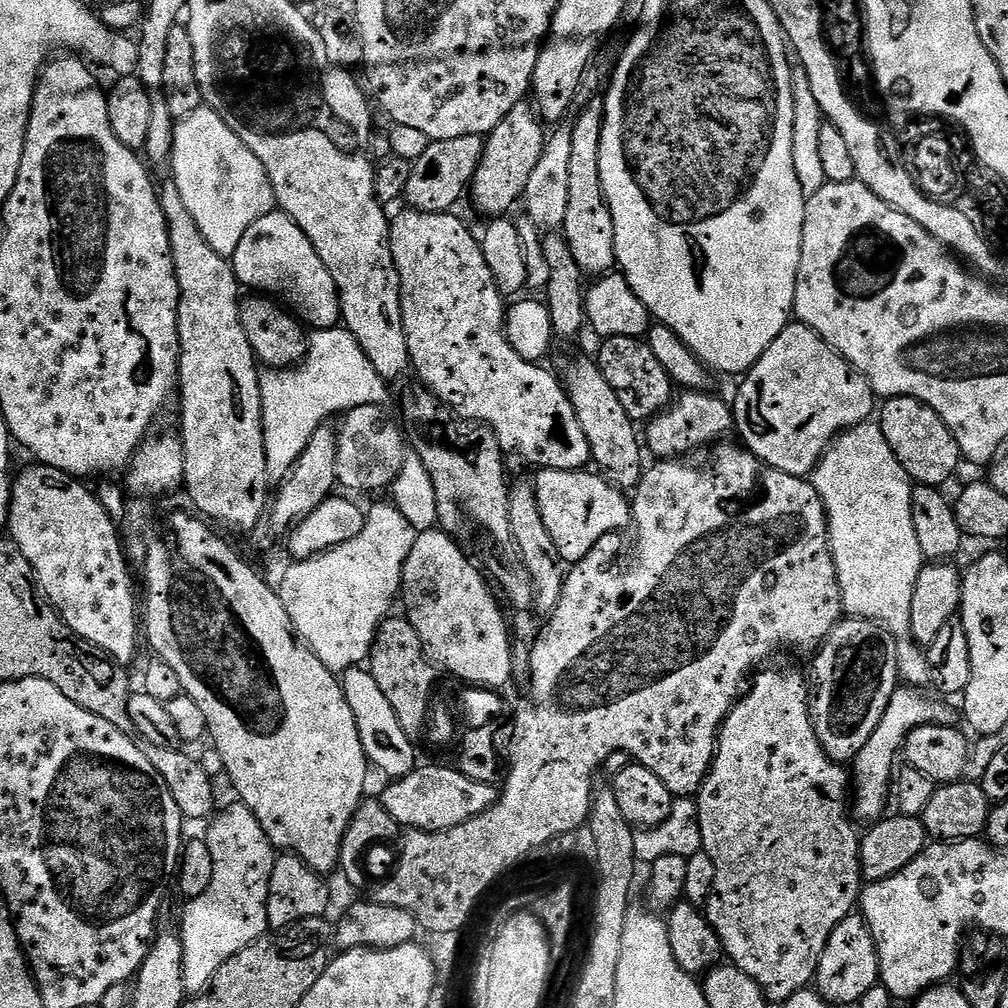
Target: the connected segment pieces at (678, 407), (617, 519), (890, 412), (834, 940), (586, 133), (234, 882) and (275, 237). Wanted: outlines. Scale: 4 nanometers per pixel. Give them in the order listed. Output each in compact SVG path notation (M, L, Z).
M687 390L681 391L679 395L673 399L672 403L660 413L659 416L653 416L647 421L648 428L648 444L646 440L646 448L656 455L656 458L680 458L685 454L683 452L692 452L695 448L707 449L709 446L715 445L717 442L723 441L724 436L734 428L734 412L724 400L719 400L718 397L712 396L711 391L707 392L690 392Z
M546 468L535 473L534 483L538 510L542 510L542 522L558 546L561 560L569 565L577 564L603 536L619 533L632 522L630 500L621 489L608 483L603 475L592 470L567 472Z
M893 396L885 399L878 412L878 423L882 434L886 434L890 450L894 450L894 458L898 458L902 470L906 470L917 485L940 488L955 474L956 467L962 464L960 447L958 442L954 442L954 434L950 434L946 422L942 422L942 418L938 418L930 406L914 398Z
M853 914L847 916L838 926L834 926L834 934L830 934L830 942L826 942L826 950L822 950L822 958L818 962L818 970L814 981L815 991L829 1005L851 1004L856 1006L868 990L878 984L880 979L880 955L876 953L876 943L870 934L868 924L863 916Z
M597 94L579 111L580 118L573 122L571 127L571 141L574 147L570 154L570 198L566 202L562 235L574 254L574 262L578 262L585 277L599 278L617 267L614 218L608 209L608 199L604 196L600 169L600 147L604 125L603 95Z
M233 802L222 812L207 825L213 880L204 894L187 901L184 921L178 925L184 947L184 990L188 994L205 991L225 962L269 931L266 898L277 853L258 818L245 804Z
M277 210L258 218L258 222L242 234L242 242L238 242L238 250L230 259L232 269L245 289L256 288L252 290L275 298L309 329L334 328L341 323L340 299L334 278L330 278L330 270L326 270L326 262L318 258L318 250L314 250L310 238L306 238L284 212Z

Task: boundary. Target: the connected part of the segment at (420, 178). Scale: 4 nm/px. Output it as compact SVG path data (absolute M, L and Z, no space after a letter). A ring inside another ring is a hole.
M463 136L429 143L428 149L420 157L415 157L410 182L406 182L404 200L407 207L411 211L426 214L451 213L455 209L452 207L463 196L465 199L466 193L472 187L472 179L484 153L484 141L485 137L482 136Z

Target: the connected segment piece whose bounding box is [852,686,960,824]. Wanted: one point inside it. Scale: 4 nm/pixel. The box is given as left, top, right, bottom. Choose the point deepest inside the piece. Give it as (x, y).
(872, 768)

